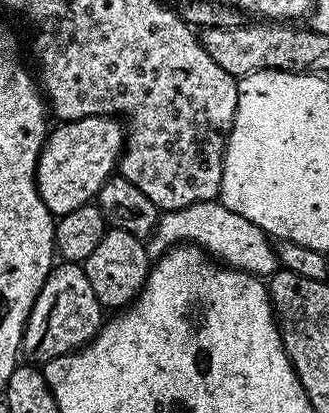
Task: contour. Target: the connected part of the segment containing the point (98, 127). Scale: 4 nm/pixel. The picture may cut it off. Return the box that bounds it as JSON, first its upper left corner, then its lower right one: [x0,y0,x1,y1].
[35,116,125,218]

